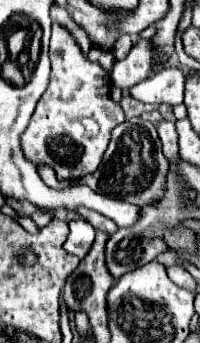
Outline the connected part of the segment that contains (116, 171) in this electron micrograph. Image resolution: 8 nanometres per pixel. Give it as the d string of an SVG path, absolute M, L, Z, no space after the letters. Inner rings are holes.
M133 117L115 127L109 147L103 155L103 161L95 173L85 175L79 181L57 181L55 171L51 167L43 165L43 167L39 167L39 175L45 181L45 185L49 185L53 189L63 189L63 187L71 187L71 185L89 185L93 191L97 191L105 197L125 199L137 207L143 207L147 203L157 201L163 195L167 169L169 169L169 163L167 163L165 155L161 153L161 141L157 137L155 125L151 121L143 121L141 117ZM135 153L143 153L143 155L147 153L147 161L143 161L141 155L135 157Z

